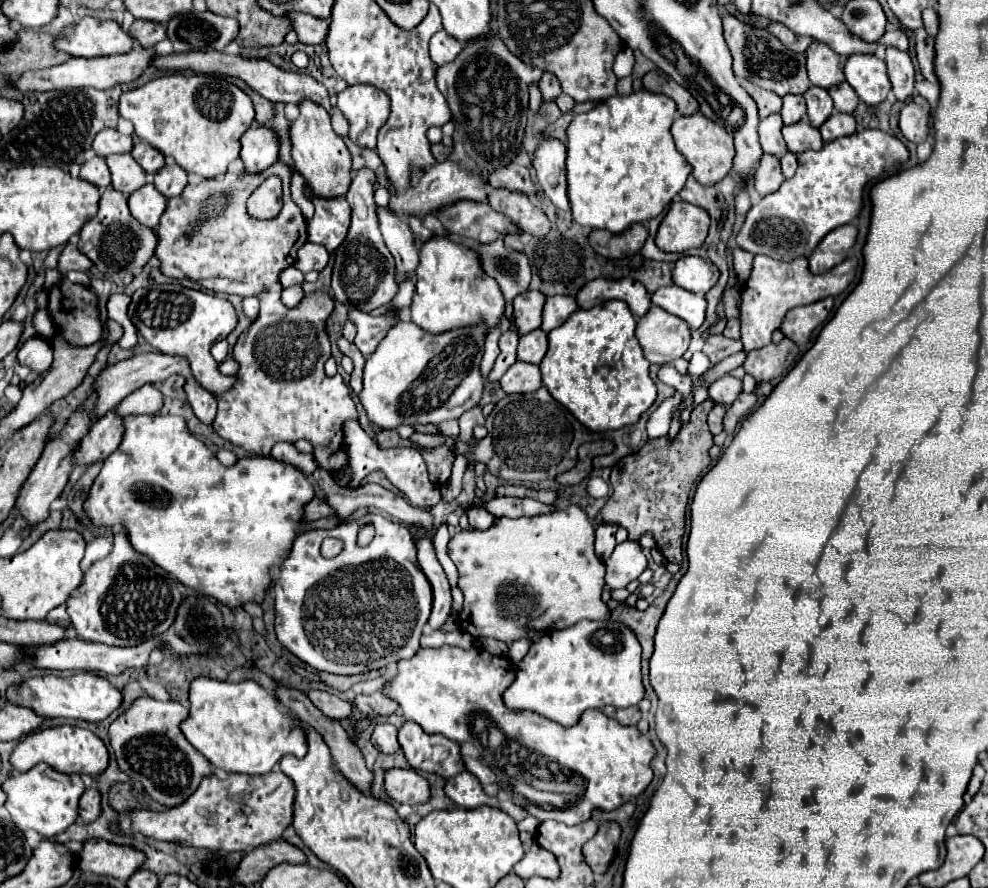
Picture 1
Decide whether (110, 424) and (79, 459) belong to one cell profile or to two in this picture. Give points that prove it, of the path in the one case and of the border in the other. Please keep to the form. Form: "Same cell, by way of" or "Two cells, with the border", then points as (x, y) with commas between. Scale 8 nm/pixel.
Same cell, by way of (95, 435)

